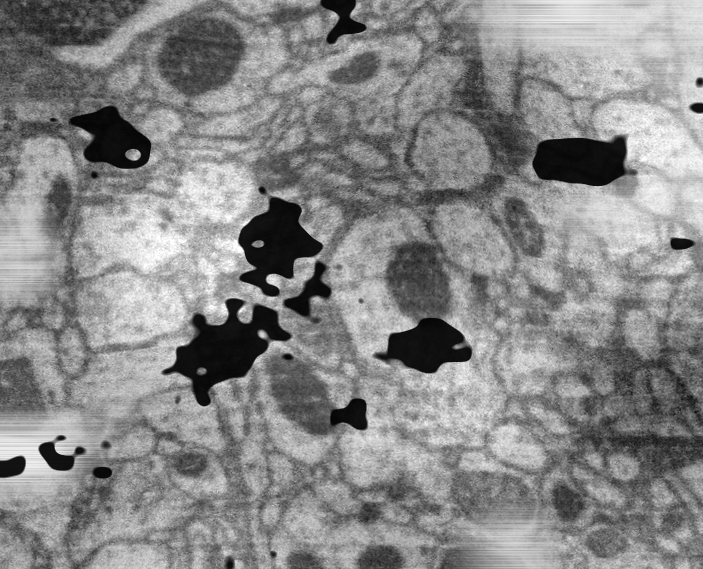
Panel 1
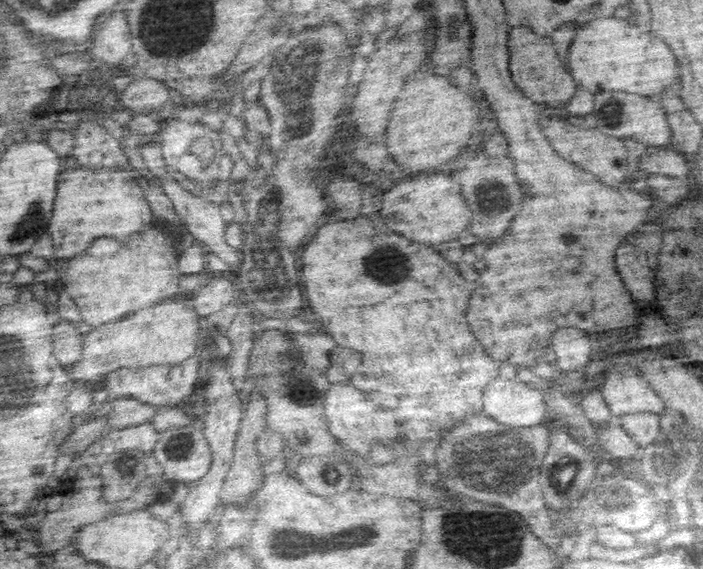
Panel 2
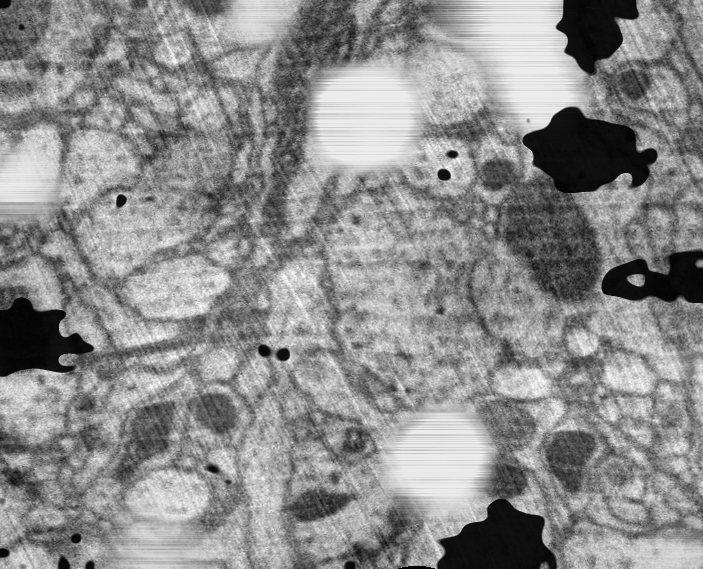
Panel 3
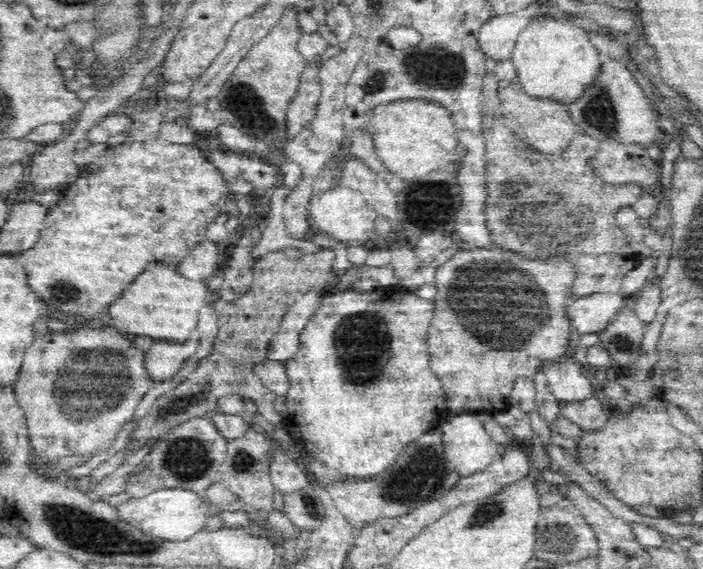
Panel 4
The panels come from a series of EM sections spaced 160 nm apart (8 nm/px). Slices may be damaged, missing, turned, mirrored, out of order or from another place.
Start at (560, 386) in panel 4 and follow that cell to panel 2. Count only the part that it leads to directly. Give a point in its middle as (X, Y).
(624, 389)

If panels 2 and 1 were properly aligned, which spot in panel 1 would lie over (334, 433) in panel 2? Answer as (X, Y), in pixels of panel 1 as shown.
(351, 465)

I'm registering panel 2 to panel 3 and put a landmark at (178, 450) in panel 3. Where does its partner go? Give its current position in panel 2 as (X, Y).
(155, 491)

